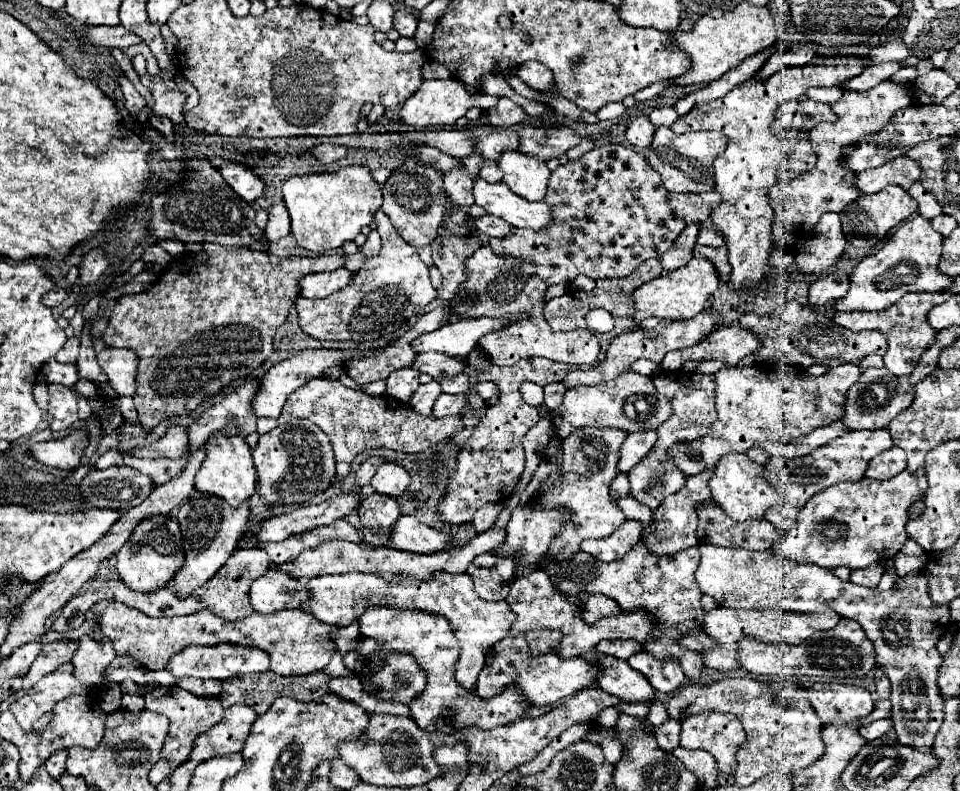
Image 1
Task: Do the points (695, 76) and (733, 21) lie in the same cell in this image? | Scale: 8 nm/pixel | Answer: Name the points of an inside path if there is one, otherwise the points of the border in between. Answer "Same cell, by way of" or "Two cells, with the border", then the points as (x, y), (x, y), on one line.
Same cell, by way of (710, 49)

